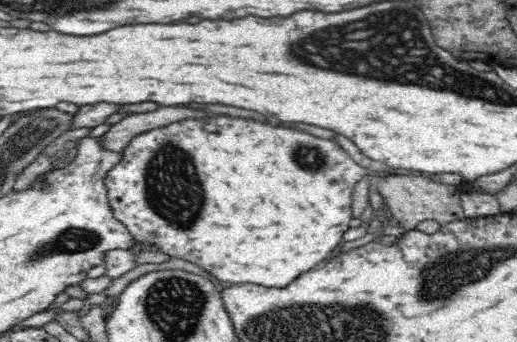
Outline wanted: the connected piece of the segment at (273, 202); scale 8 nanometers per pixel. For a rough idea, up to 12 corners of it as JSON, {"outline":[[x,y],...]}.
{"outline":[[247,117],[135,134],[103,176],[139,244],[285,287],[367,173]]}

